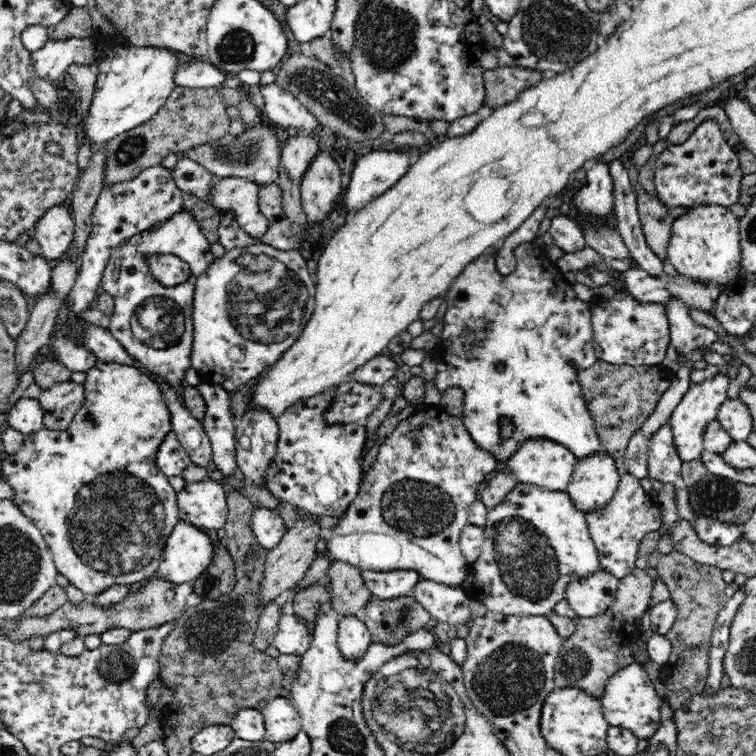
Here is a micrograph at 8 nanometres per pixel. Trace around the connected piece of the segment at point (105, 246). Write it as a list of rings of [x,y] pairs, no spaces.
[[[154,165],[150,168],[145,168],[138,173],[132,180],[110,184],[110,186],[103,186],[99,194],[95,208],[93,209],[92,228],[84,252],[82,252],[81,263],[77,273],[76,280],[73,284],[72,290],[67,294],[66,305],[80,316],[83,310],[91,306],[94,298],[100,292],[100,283],[102,273],[106,269],[108,260],[110,258],[113,248],[120,246],[125,240],[132,238],[139,232],[149,230],[163,221],[167,221],[171,216],[183,210],[182,206],[182,189],[175,185],[174,177],[172,177],[172,169],[165,168],[161,165]]]

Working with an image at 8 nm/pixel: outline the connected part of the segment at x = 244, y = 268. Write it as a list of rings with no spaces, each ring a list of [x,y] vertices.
[[[258,243],[244,248],[236,247],[226,251],[222,257],[216,257],[211,266],[203,272],[196,280],[196,288],[193,296],[193,316],[194,340],[192,342],[191,367],[197,370],[200,382],[204,384],[218,385],[226,389],[229,393],[236,392],[244,385],[248,384],[250,379],[263,373],[268,367],[271,367],[280,356],[286,352],[301,335],[302,330],[307,326],[314,307],[316,282],[308,272],[306,260],[300,255],[298,248],[290,250],[278,250],[273,246]]]

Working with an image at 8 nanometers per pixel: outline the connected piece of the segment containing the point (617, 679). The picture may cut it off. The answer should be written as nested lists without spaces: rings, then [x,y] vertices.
[[[634,662],[611,676],[598,699],[602,703],[603,715],[609,726],[631,730],[639,740],[648,740],[660,726],[661,700],[657,688],[654,687],[653,680],[648,677],[646,670],[638,663]]]

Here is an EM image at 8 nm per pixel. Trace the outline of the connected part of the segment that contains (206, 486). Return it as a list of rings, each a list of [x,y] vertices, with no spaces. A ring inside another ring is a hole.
[[[210,476],[202,482],[186,484],[184,489],[177,493],[180,521],[192,524],[205,532],[224,529],[228,513],[226,494],[223,484],[216,476]]]

